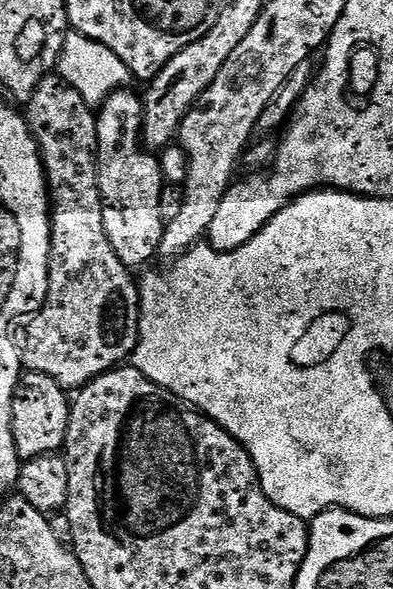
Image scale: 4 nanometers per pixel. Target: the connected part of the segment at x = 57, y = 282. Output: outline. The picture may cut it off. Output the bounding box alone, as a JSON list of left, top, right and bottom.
[20,73,142,389]

